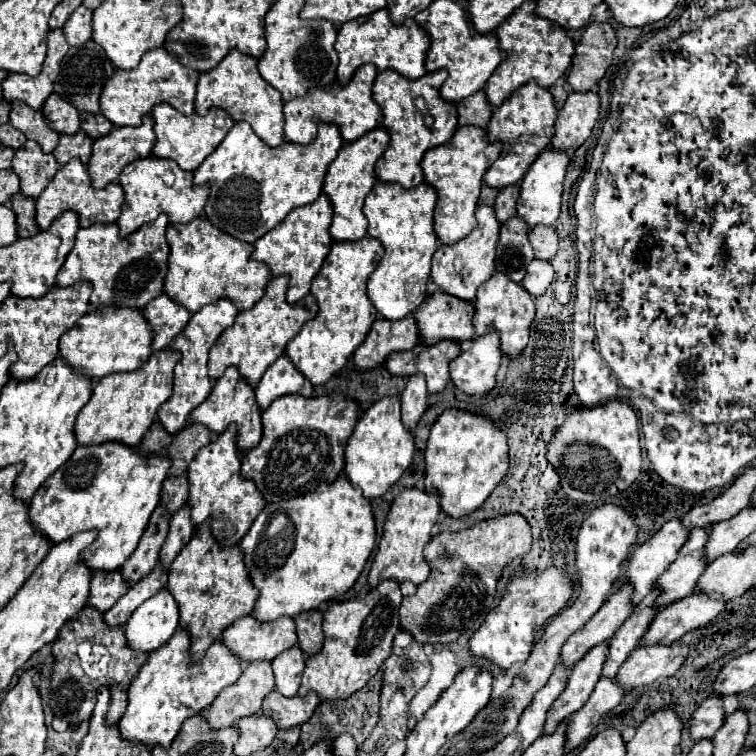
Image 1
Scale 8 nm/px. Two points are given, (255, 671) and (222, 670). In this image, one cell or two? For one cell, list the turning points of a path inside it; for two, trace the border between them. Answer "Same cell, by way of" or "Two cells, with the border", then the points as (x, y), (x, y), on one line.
Two cells, with the border (206, 710), (213, 704), (217, 695), (225, 687), (235, 684), (235, 681), (239, 679), (243, 672), (245, 663)

